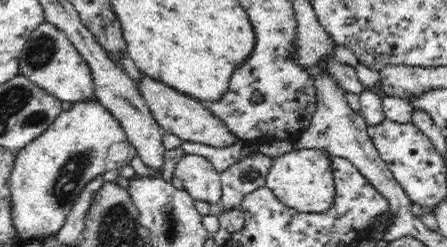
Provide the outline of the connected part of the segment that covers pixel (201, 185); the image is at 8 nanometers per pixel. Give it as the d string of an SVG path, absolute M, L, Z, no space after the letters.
M184 154L175 166L176 177L184 183L184 189L194 200L218 202L222 195L222 180L214 165L198 155Z

